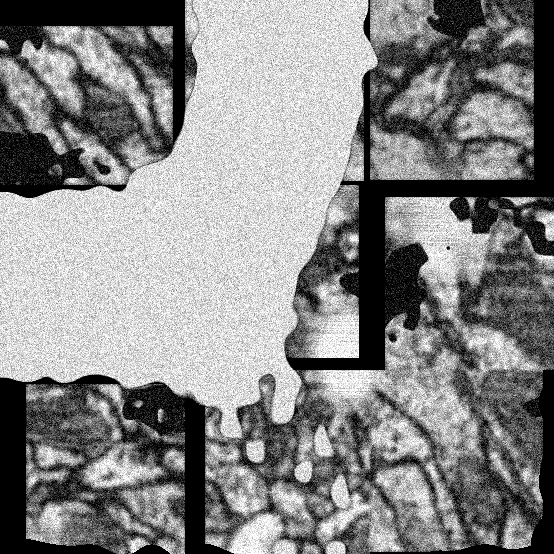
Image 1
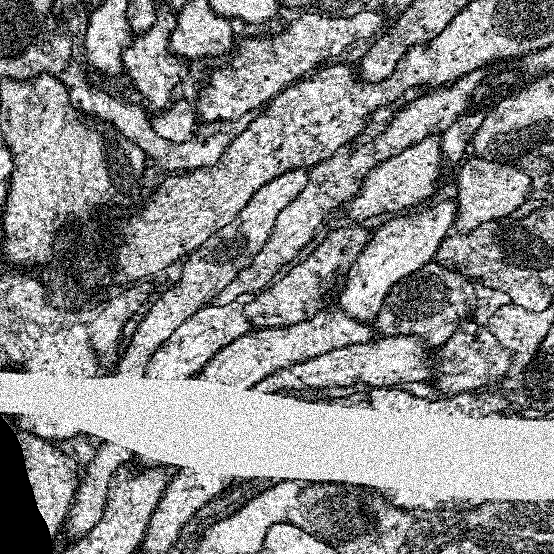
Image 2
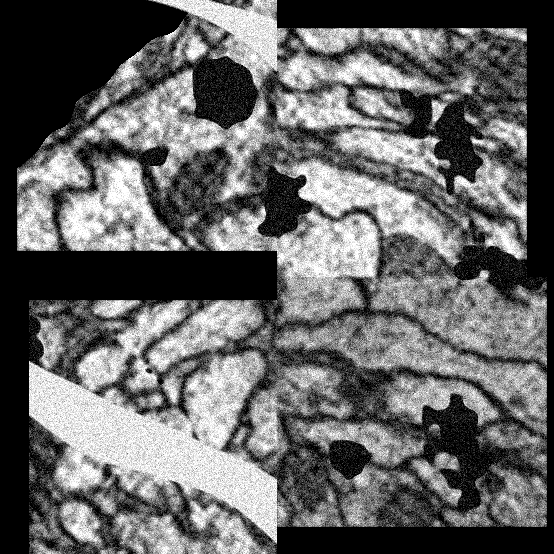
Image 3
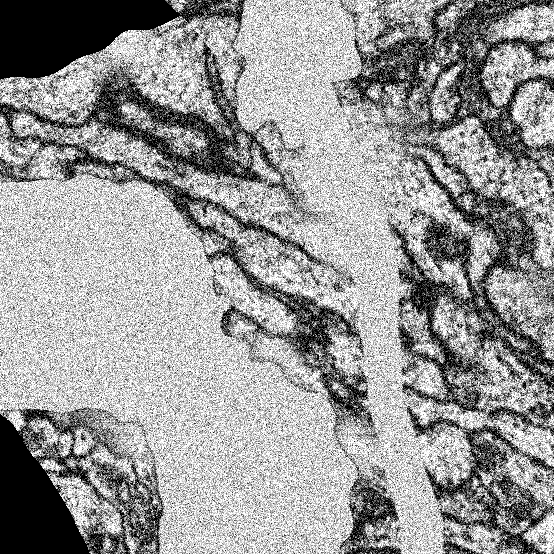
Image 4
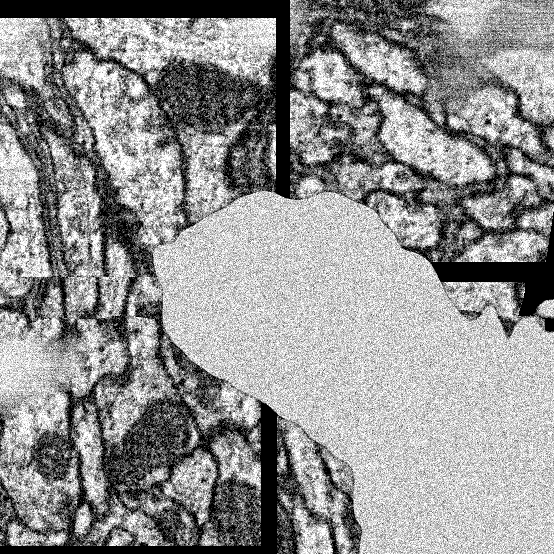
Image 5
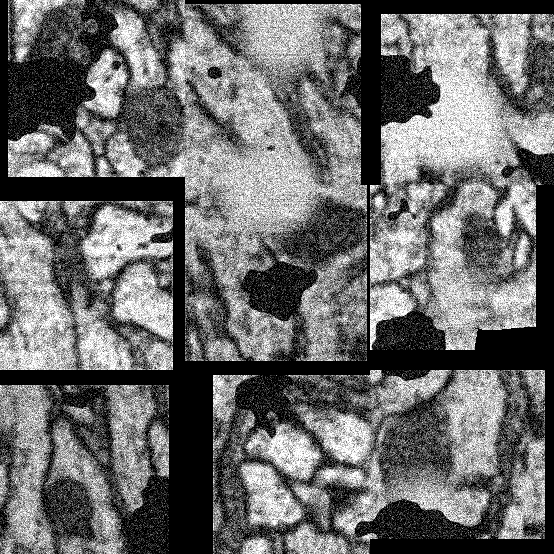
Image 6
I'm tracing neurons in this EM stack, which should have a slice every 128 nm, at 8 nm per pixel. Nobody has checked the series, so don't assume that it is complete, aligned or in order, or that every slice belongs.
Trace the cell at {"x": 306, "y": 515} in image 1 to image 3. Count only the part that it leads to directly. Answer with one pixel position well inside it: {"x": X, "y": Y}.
{"x": 392, "y": 521}

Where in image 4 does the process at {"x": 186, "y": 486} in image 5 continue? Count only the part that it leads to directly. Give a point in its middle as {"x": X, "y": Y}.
{"x": 445, "y": 452}

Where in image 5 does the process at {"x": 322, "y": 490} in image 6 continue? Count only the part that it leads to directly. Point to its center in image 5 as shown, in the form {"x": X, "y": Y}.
{"x": 364, "y": 122}

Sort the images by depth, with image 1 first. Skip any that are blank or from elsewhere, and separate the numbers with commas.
1, 4, 2, 3, 6, 5

